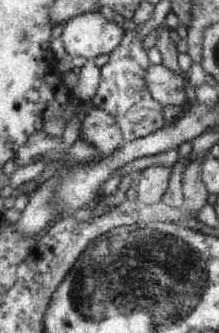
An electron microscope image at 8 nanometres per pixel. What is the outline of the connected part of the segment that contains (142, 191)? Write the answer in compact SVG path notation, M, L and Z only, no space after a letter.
M152 166L144 169L140 182L136 186L137 201L150 205L161 201L168 187L172 168L166 166Z

